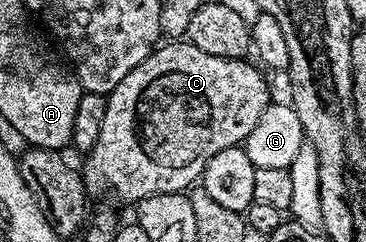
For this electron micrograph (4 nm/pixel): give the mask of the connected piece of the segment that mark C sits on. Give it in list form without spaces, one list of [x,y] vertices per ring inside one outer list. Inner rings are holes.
[[[189,41],[168,42],[172,43],[157,46],[108,92],[106,117],[102,117],[98,141],[94,141],[82,166],[84,189],[89,196],[109,191],[122,202],[135,205],[158,193],[187,192],[203,176],[210,157],[222,153],[222,149],[241,146],[250,129],[258,125],[258,117],[268,108],[270,96],[265,72],[255,62],[204,53]]]

